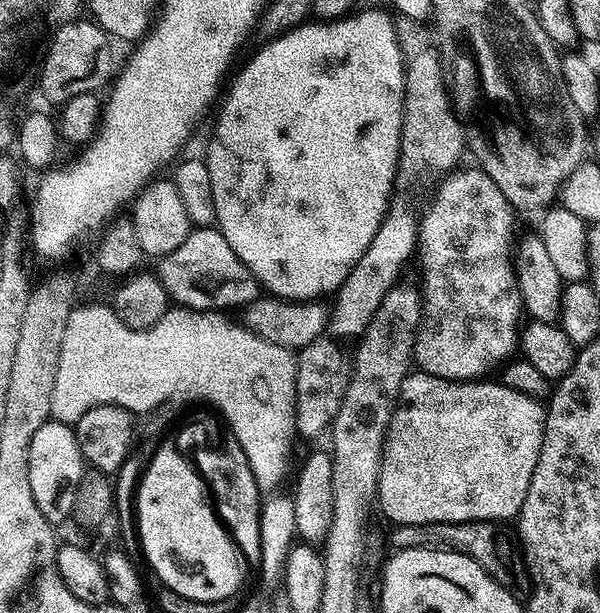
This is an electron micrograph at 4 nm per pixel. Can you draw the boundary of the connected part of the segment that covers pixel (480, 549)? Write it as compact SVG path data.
M467 520L466 522L426 522L425 524L398 524L391 530L392 548L437 548L443 552L460 552L469 556L486 574L490 574L499 584L513 586L520 580L522 556L517 545L503 532L495 520Z

